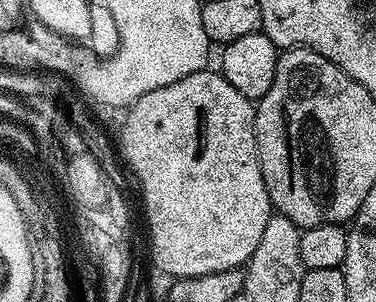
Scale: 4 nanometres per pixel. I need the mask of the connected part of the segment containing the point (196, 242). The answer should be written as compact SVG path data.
M205 69L198 73L190 73L190 77L182 77L182 81L174 81L174 85L166 85L162 89L154 89L127 108L124 128L118 137L118 151L126 164L127 170L140 178L140 191L144 194L144 215L148 218L148 239L152 242L152 259L156 267L173 280L193 279L208 273L222 273L243 268L248 259L258 249L258 241L262 241L262 232L266 230L266 221L274 214L274 208L262 177L260 158L256 152L256 108L253 100L248 99L226 77L216 69Z

